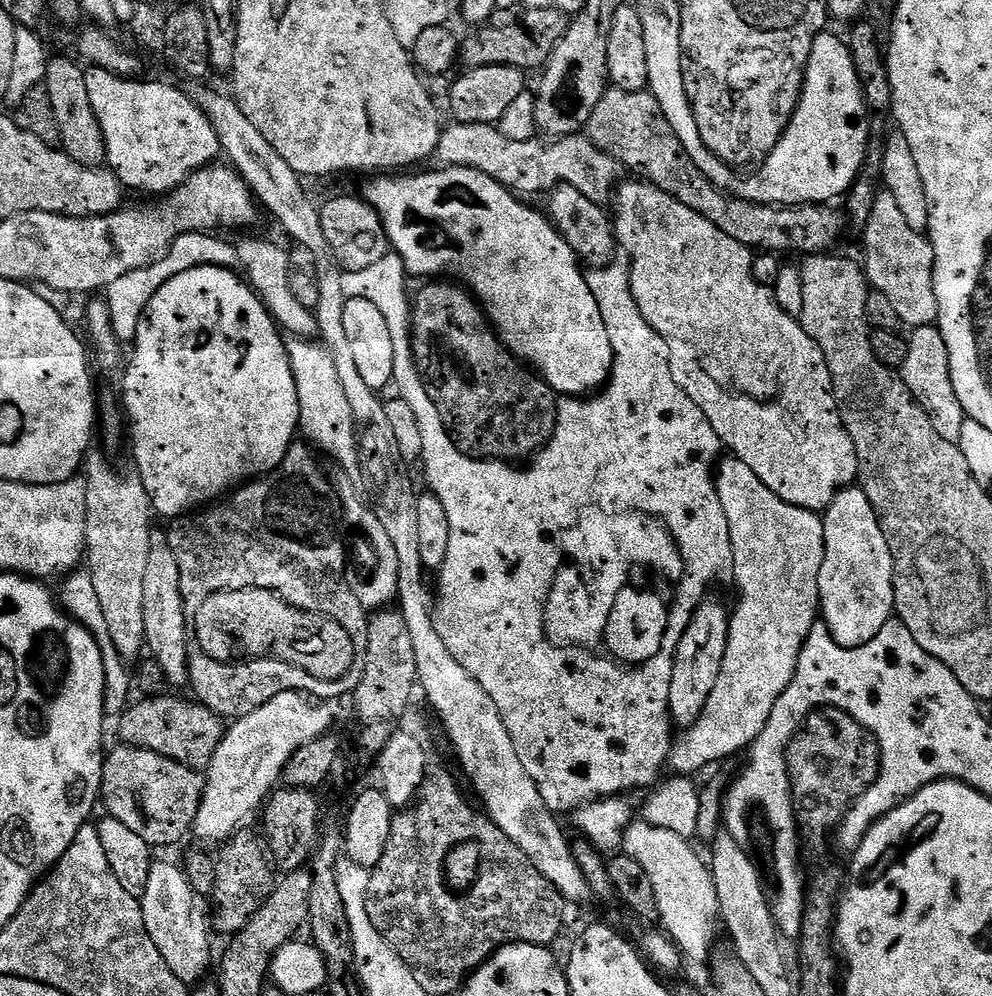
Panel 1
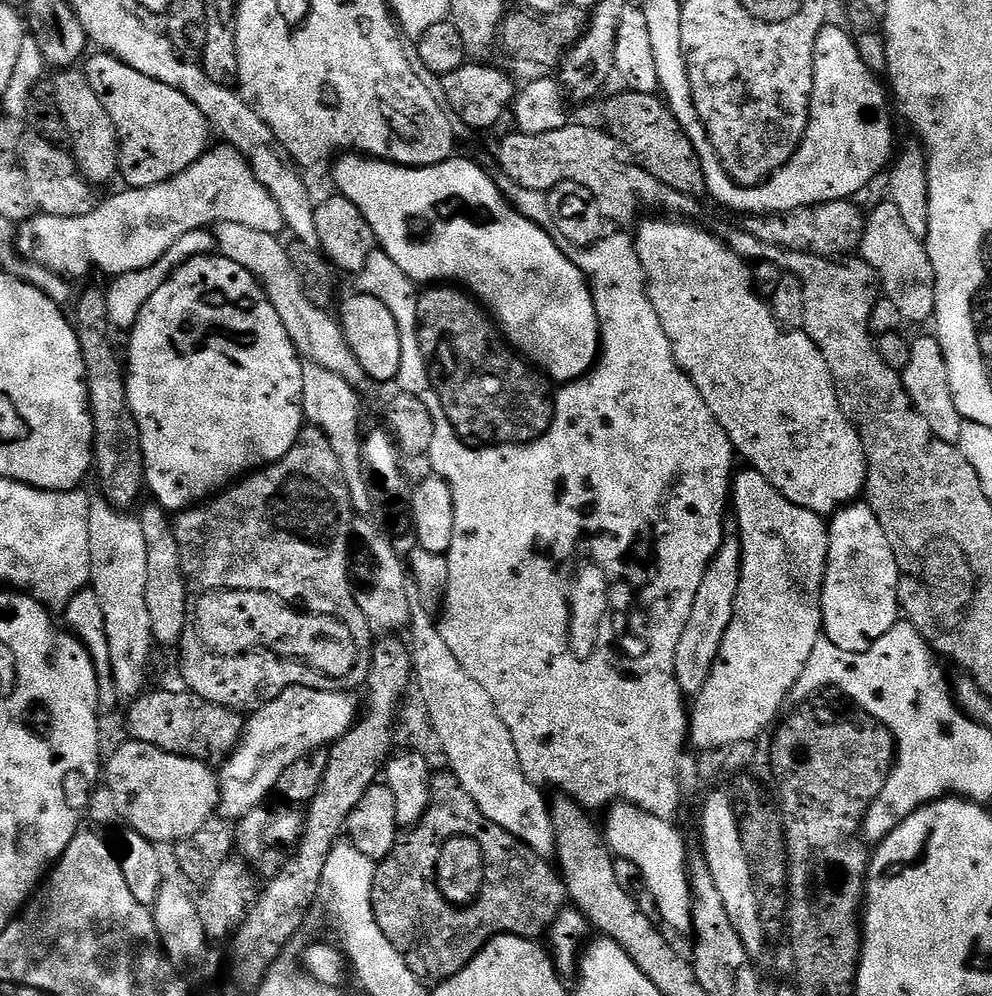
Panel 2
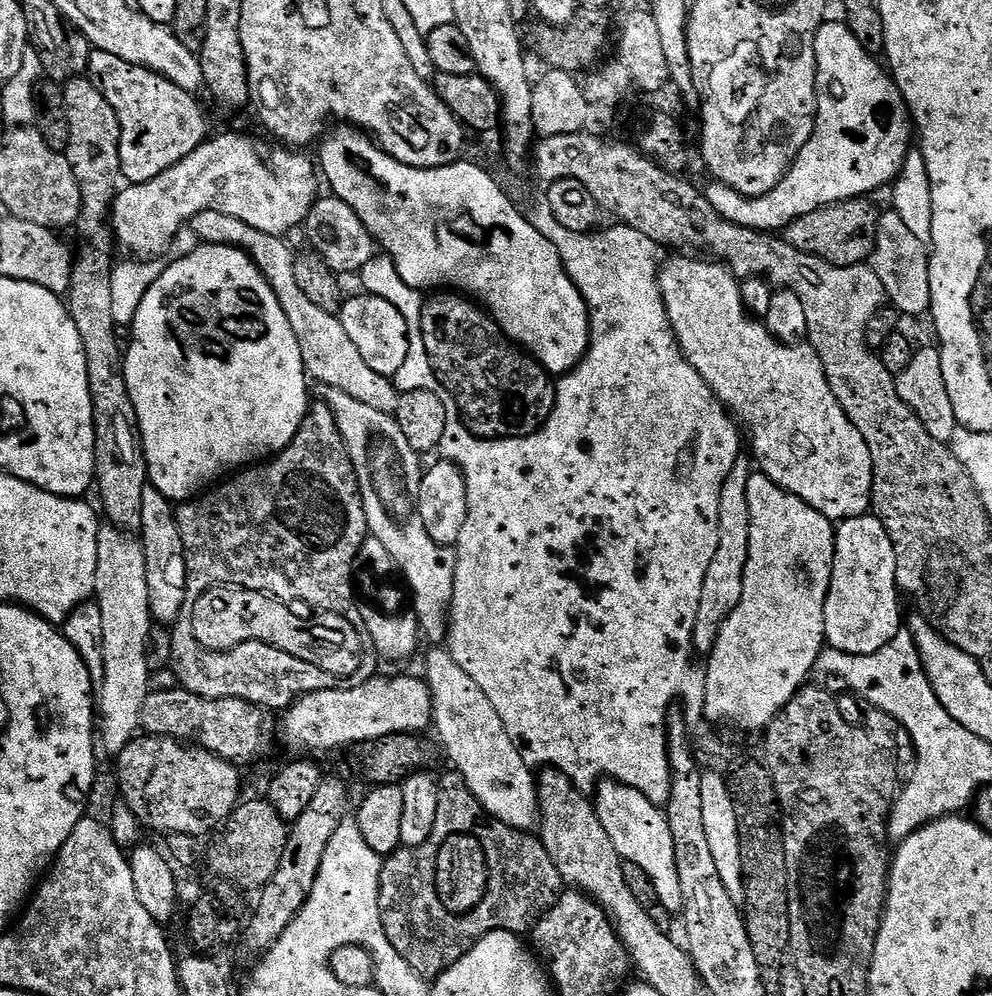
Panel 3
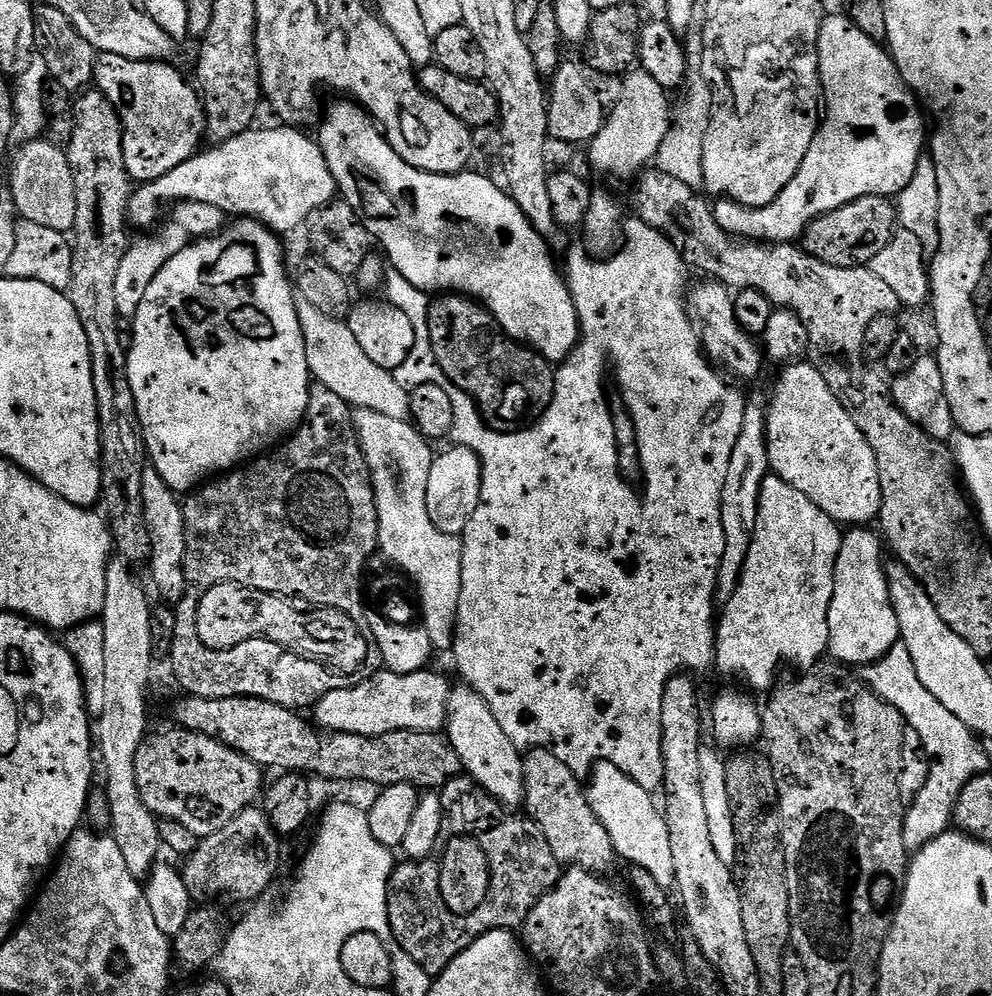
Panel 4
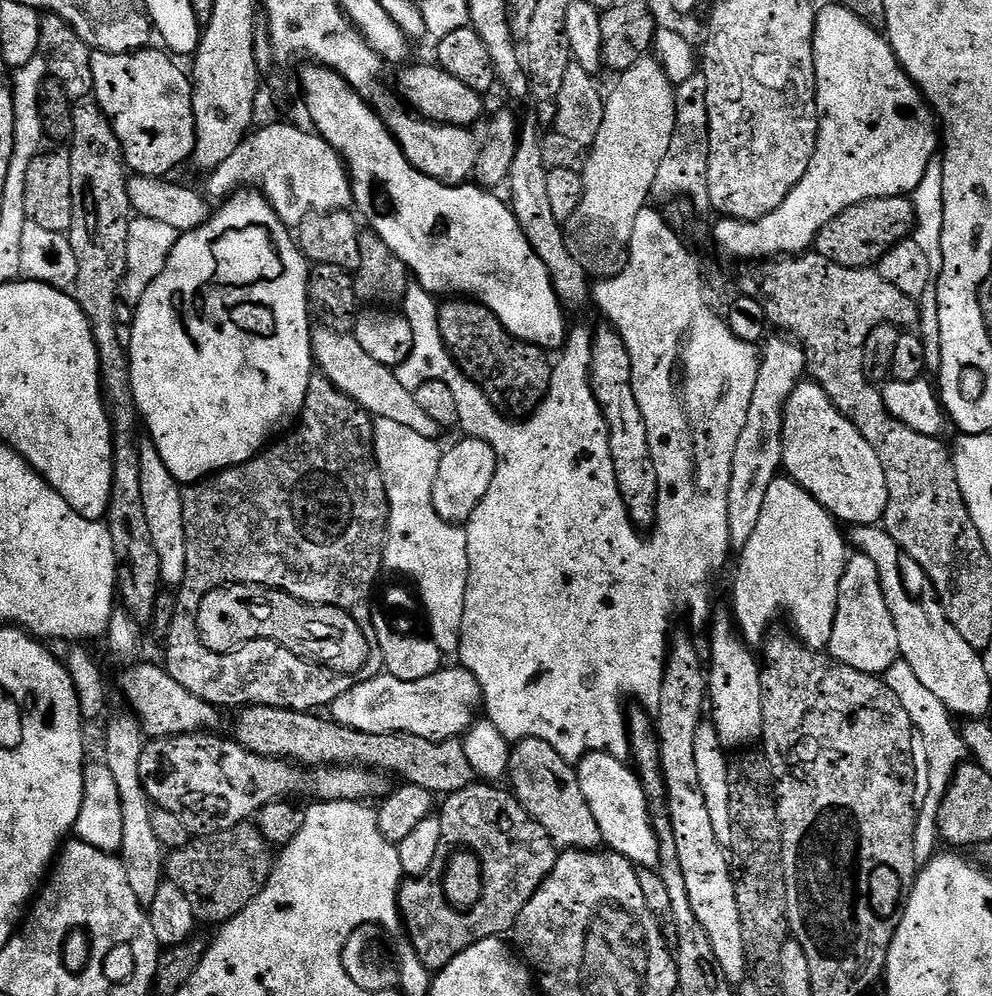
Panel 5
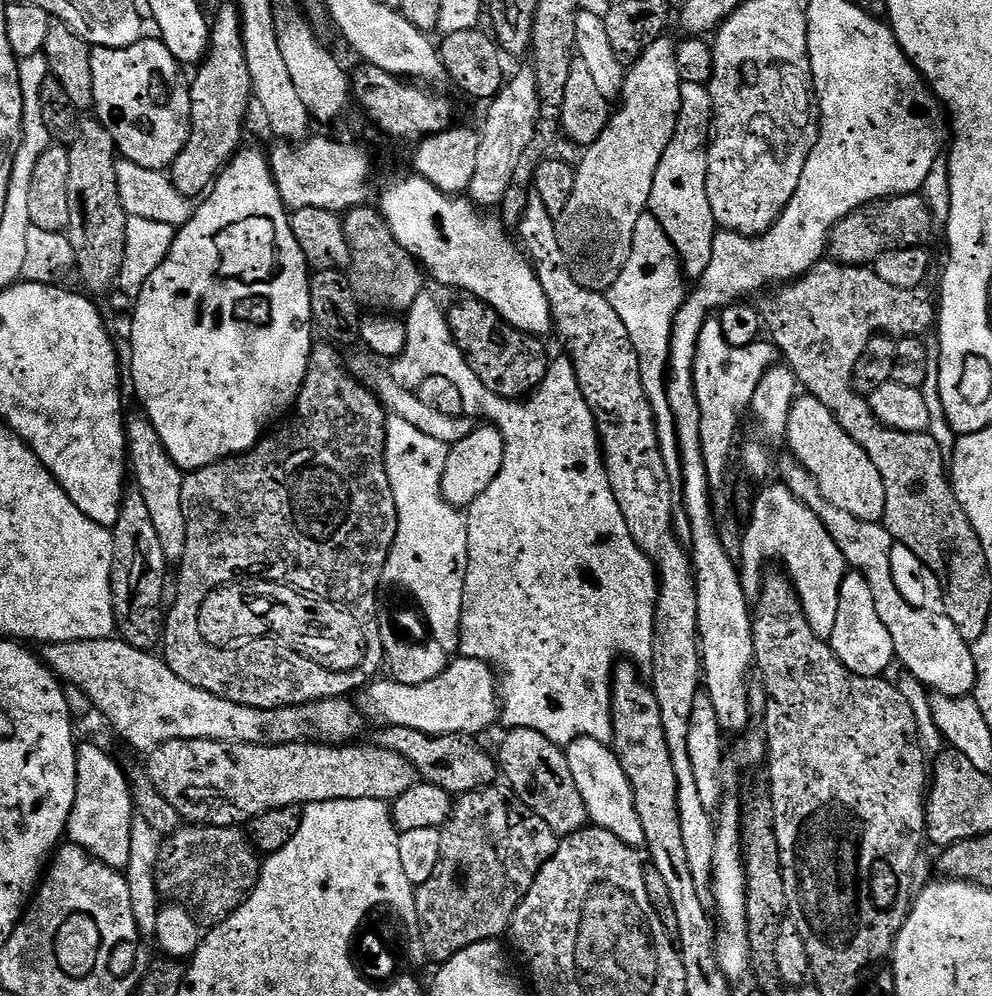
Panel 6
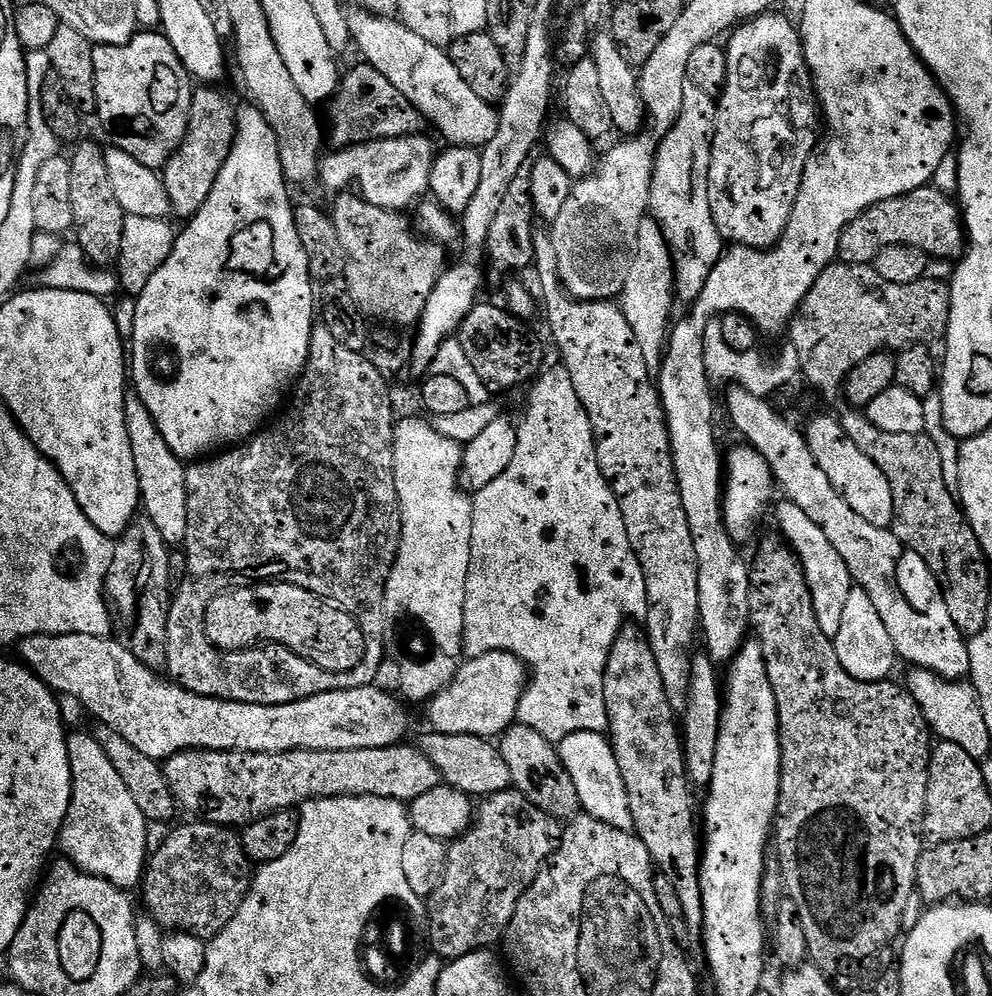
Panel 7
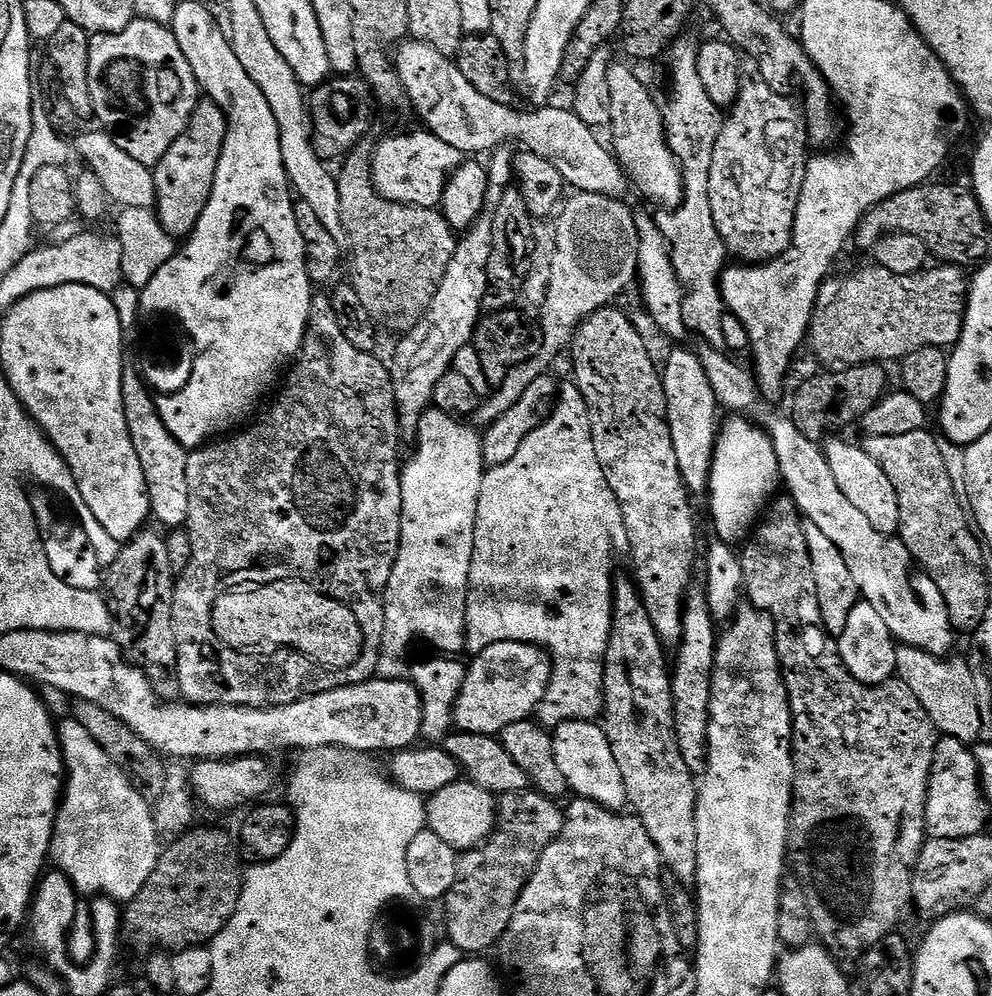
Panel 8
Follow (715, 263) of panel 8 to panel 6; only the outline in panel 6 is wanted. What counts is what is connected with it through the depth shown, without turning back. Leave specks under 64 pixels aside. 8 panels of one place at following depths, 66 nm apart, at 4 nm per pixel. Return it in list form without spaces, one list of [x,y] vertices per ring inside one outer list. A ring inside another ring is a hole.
[[[681,83],[680,117],[674,130],[674,138],[666,146],[662,154],[662,162],[658,162],[658,170],[654,174],[654,186],[650,186],[648,211],[658,222],[662,222],[662,230],[666,230],[666,238],[674,242],[674,250],[680,255],[680,267],[685,277],[696,282],[702,274],[706,274],[706,266],[710,266],[710,254],[714,254],[714,238],[718,225],[714,218],[714,210],[710,210],[710,198],[706,194],[706,174],[708,173],[708,145],[712,134],[712,99],[707,87],[703,84]]]

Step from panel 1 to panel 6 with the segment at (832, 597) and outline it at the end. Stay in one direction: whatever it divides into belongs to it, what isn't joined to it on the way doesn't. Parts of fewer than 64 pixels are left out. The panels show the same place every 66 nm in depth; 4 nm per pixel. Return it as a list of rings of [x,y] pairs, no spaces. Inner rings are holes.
[[[849,571],[843,580],[842,590],[839,591],[837,621],[834,622],[834,633],[829,644],[843,665],[860,677],[881,677],[887,673],[885,671],[890,664],[895,663],[896,652],[890,630],[883,625],[882,618],[875,609],[870,584],[858,571]]]

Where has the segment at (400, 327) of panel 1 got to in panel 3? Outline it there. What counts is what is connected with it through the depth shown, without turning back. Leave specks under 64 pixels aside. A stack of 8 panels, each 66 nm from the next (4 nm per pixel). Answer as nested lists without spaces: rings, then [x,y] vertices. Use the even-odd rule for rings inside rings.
[[[377,254],[372,257],[370,262],[366,262],[366,266],[358,274],[358,280],[364,283],[363,291],[367,295],[386,298],[386,302],[390,302],[390,306],[398,306],[402,318],[406,318],[408,337],[410,338],[410,354],[406,358],[406,362],[402,362],[402,370],[398,370],[398,374],[394,378],[397,389],[401,393],[413,392],[414,390],[427,392],[435,389],[438,384],[436,372],[426,354],[426,346],[420,329],[425,297],[417,289],[406,286],[406,282],[402,282],[402,274],[398,274],[398,266],[394,266],[392,257],[387,254]]]

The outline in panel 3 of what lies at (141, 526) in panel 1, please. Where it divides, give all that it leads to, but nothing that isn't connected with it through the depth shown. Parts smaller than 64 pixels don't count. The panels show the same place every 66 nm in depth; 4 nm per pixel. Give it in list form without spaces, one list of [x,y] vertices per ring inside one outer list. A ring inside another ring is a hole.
[[[101,527],[94,602],[102,610],[104,680],[98,685],[98,740],[111,754],[120,753],[141,731],[142,706],[150,691],[146,666],[147,638],[154,621],[146,582],[146,554],[135,535]]]

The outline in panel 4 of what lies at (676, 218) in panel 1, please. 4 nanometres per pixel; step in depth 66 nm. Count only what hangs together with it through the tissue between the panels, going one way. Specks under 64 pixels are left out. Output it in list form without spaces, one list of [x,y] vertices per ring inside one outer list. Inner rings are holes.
[[[719,282],[704,283],[708,284],[698,285],[693,292],[691,289],[686,304],[702,329],[702,347],[709,361],[721,360],[730,371],[737,372],[740,376],[758,375],[762,348],[753,337],[748,335],[746,330],[742,330],[742,326],[734,314],[733,293]],[[793,362],[783,369],[776,380],[772,401],[766,404],[768,414],[768,467],[771,475],[782,478],[794,490],[806,494],[818,510],[822,510],[841,526],[868,526],[879,517],[882,486],[878,482],[878,458],[870,450],[870,442],[858,430],[854,418],[826,386],[826,378],[810,362]]]

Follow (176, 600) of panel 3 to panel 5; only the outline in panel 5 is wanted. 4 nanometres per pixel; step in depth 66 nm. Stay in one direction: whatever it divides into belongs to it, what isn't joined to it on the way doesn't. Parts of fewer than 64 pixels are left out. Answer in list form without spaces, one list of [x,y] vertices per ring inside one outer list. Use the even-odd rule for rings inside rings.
[[[144,438],[138,444],[140,461],[142,462],[142,506],[146,510],[146,519],[150,525],[150,535],[154,538],[154,551],[158,553],[160,579],[169,589],[179,589],[180,583],[186,578],[186,522],[184,521],[184,494],[182,485],[176,481],[174,474],[166,470],[166,462],[162,462],[162,454]]]

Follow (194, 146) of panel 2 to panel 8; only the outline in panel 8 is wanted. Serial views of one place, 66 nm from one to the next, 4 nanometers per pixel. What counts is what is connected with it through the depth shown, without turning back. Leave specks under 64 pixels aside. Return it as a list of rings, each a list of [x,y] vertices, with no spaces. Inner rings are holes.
[[[134,18],[121,32],[97,32],[90,42],[90,98],[99,127],[131,158],[154,166],[186,130],[202,93],[167,24]]]

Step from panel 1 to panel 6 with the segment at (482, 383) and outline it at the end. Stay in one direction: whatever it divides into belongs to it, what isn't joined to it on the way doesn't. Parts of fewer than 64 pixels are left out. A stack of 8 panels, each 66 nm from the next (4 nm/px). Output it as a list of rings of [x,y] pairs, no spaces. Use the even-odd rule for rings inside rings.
[[[464,298],[461,304],[452,309],[449,307],[446,315],[460,353],[487,388],[512,398],[519,397],[520,391],[528,394],[539,388],[550,363],[550,355],[544,349],[545,341],[541,337],[510,326],[489,304],[475,298]]]

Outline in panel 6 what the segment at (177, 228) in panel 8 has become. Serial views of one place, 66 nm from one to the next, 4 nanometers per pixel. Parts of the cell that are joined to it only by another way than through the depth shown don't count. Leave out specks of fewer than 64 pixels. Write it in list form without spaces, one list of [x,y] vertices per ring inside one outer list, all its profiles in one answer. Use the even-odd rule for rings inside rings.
[[[228,2],[217,10],[216,20],[214,16],[210,24],[208,55],[195,72],[196,77],[191,77],[188,90],[192,132],[188,135],[186,146],[182,146],[182,154],[178,154],[170,169],[174,186],[189,198],[203,197],[240,151],[248,103],[251,105],[254,100],[250,66],[246,64],[246,50],[242,42],[240,10],[235,3]]]

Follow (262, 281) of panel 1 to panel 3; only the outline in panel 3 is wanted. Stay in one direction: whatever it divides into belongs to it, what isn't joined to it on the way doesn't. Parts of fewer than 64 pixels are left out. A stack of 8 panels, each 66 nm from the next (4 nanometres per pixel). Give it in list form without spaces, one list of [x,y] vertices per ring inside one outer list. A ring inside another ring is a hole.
[[[206,210],[190,221],[195,234],[206,244],[229,244],[231,248],[243,248],[254,257],[261,272],[267,276],[276,297],[282,302],[282,310],[286,310],[286,318],[294,329],[294,338],[298,338],[298,346],[302,350],[304,371],[313,381],[324,384],[325,389],[342,390],[342,394],[350,394],[350,398],[358,398],[366,406],[379,412],[395,414],[398,410],[401,393],[389,377],[370,370],[370,365],[362,358],[358,346],[350,339],[342,327],[339,315],[327,312],[314,306],[310,298],[298,286],[298,277],[294,274],[294,262],[297,253],[287,243],[287,239],[270,234],[262,234],[262,230],[254,230],[254,226],[246,226],[242,218],[230,218],[230,214],[218,214],[218,210]]]

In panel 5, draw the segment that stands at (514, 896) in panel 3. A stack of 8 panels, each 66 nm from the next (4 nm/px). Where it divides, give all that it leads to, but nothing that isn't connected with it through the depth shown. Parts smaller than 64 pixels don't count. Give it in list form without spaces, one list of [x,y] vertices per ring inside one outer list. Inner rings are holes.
[[[473,782],[457,792],[449,792],[443,797],[444,805],[439,805],[438,815],[442,822],[442,845],[448,850],[468,849],[474,852],[481,862],[484,875],[484,889],[476,905],[467,910],[454,908],[448,903],[443,883],[432,880],[431,875],[408,878],[398,888],[398,912],[404,915],[404,924],[412,935],[411,947],[416,948],[422,963],[429,970],[445,968],[458,954],[483,940],[504,938],[515,929],[522,906],[534,898],[538,886],[554,870],[558,849],[556,843],[542,830],[542,826],[527,810],[518,803],[515,795],[507,787],[492,782]]]

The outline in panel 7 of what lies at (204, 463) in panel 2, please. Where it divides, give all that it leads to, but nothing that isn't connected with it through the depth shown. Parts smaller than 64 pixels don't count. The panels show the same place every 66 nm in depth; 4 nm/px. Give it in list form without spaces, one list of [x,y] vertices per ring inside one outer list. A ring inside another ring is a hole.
[[[240,106],[236,109],[236,137],[234,138],[234,146],[230,150],[230,158],[226,158],[226,166],[222,166],[222,170],[214,182],[214,190],[210,190],[210,198],[206,198],[202,210],[198,210],[198,214],[183,225],[184,229],[182,227],[179,229],[174,246],[170,250],[170,258],[166,258],[166,262],[162,262],[162,266],[158,266],[154,278],[150,278],[150,282],[146,282],[146,290],[142,290],[139,296],[135,297],[136,313],[134,314],[134,334],[130,341],[130,384],[135,392],[140,395],[142,402],[146,402],[146,410],[150,410],[154,422],[158,422],[158,430],[162,430],[162,438],[166,438],[166,446],[170,446],[170,450],[174,450],[174,454],[179,460],[185,462],[199,461],[201,458],[207,457],[217,450],[224,450],[229,446],[235,446],[261,431],[266,424],[264,419],[279,406],[280,399],[284,396],[284,391],[286,391],[286,396],[289,389],[291,389],[296,381],[300,379],[306,362],[308,361],[308,351],[310,350],[310,338],[312,337],[312,329],[314,327],[314,281],[310,274],[310,266],[306,262],[306,250],[302,250],[302,238],[298,238],[298,230],[294,226],[294,200],[291,200],[291,198],[288,197],[290,185],[284,178],[282,158],[280,157],[280,151],[278,150],[278,138],[274,138],[274,130],[270,130],[270,122],[266,122],[266,118],[260,113],[259,108],[255,106],[247,107],[248,108],[243,108],[243,106]],[[159,344],[169,344],[169,346],[176,351],[176,377],[174,377],[172,381],[159,380],[159,378],[156,377],[156,368],[152,365],[152,351],[154,351]]]

